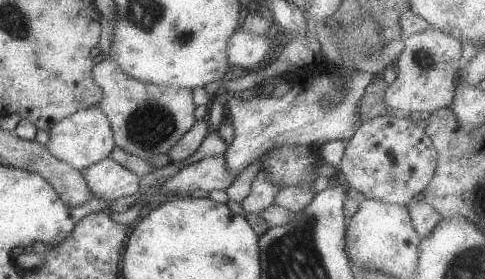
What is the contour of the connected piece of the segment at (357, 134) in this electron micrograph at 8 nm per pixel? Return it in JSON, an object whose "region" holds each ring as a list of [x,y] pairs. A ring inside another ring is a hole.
{"region":[[[379,115],[359,124],[336,167],[345,188],[351,186],[368,199],[405,207],[429,184],[436,160],[436,148],[421,127],[409,118]]]}

